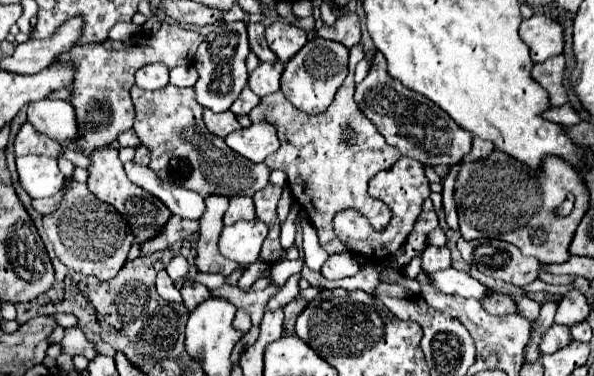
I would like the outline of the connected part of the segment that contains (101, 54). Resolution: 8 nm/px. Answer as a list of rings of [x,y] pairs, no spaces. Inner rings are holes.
[[[163,23],[157,33],[137,33],[127,41],[107,39],[101,43],[87,43],[73,47],[67,55],[61,55],[57,61],[71,59],[73,63],[77,63],[71,103],[79,115],[79,125],[83,127],[83,147],[111,145],[119,137],[119,133],[133,127],[135,111],[129,89],[135,83],[133,75],[137,69],[157,61],[163,61],[169,69],[177,65],[193,65],[195,51],[204,39],[197,31]]]

